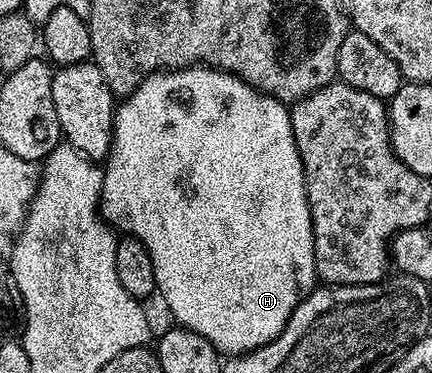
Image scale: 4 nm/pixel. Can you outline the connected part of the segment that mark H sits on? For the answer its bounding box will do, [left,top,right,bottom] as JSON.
[99,65,319,357]

